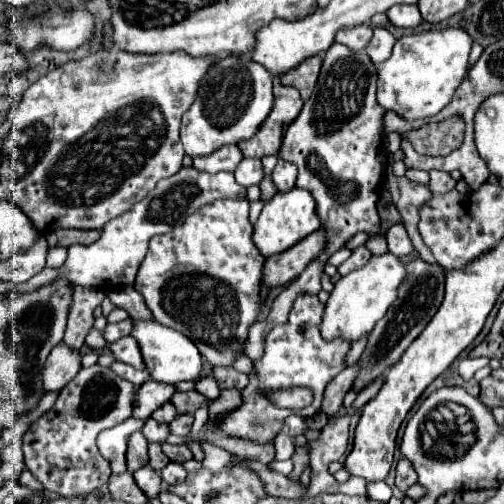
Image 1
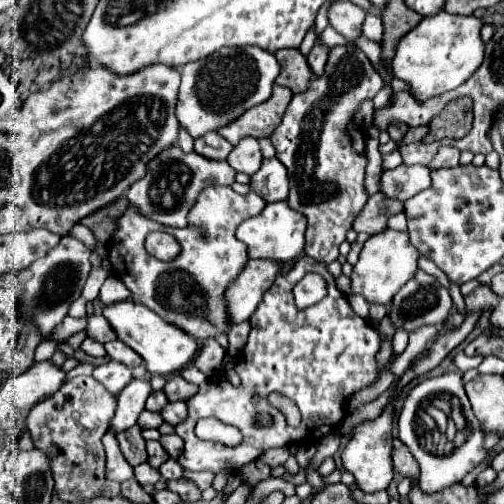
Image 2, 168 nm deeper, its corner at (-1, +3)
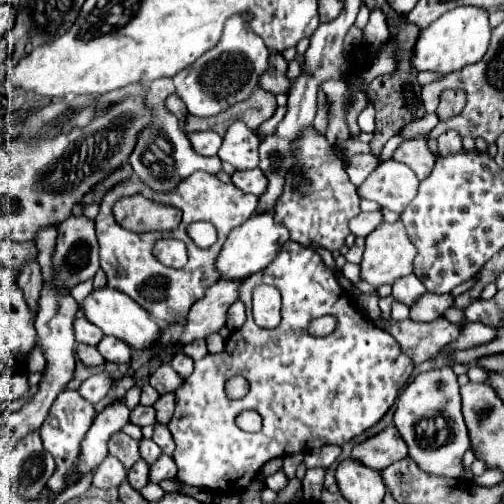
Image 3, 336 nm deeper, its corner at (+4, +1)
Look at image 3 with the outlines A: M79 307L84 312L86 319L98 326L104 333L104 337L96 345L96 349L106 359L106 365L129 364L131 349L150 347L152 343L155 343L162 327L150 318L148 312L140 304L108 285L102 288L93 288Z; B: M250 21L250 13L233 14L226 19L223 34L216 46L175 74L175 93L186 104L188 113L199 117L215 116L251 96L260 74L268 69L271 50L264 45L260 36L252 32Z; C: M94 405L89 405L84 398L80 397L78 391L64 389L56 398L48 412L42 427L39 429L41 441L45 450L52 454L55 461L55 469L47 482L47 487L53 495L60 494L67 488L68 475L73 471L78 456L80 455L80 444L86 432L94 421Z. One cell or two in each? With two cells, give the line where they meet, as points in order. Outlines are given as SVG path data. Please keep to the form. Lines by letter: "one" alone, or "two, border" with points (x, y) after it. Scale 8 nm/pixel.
A: two, border (104, 335), (109, 334), (119, 337), (131, 348)
B: one
C: one

